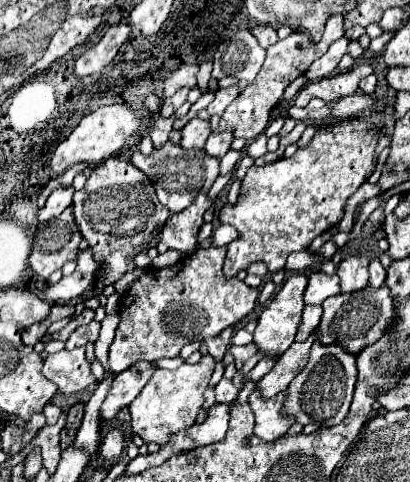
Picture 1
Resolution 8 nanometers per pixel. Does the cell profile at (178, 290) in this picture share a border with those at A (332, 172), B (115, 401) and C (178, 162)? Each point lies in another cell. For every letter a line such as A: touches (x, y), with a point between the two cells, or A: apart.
A: touches (223, 265)
B: touches (132, 365)
C: apart

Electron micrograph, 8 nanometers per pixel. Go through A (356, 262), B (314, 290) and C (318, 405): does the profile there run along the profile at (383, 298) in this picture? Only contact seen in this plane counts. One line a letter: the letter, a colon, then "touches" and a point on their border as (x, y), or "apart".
A: touches (355, 290)
B: touches (330, 296)
C: touches (334, 344)

